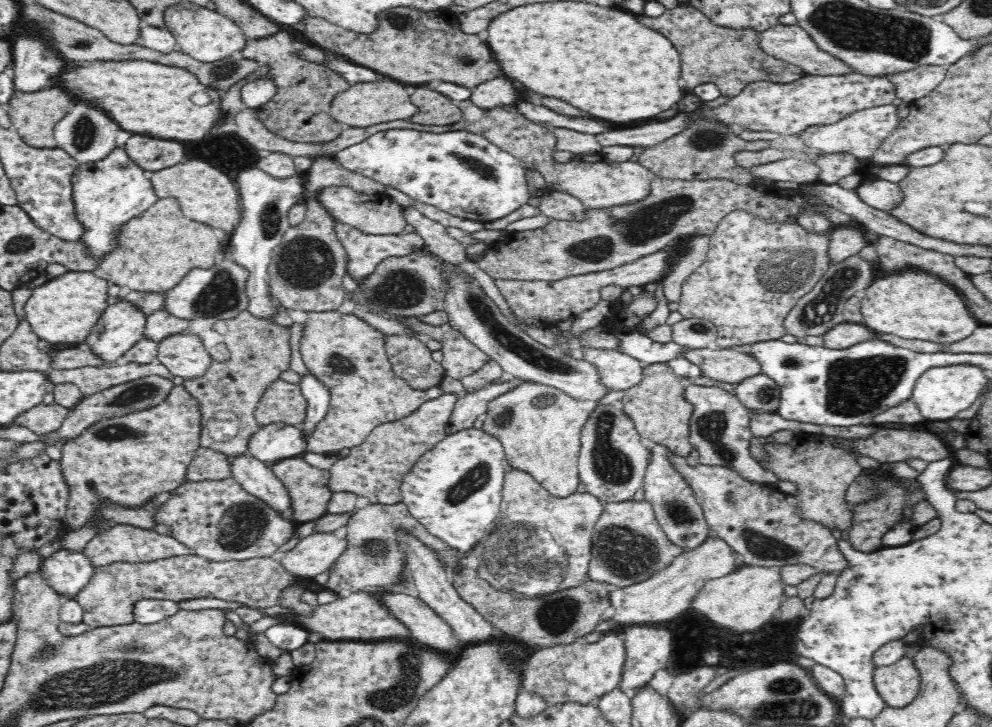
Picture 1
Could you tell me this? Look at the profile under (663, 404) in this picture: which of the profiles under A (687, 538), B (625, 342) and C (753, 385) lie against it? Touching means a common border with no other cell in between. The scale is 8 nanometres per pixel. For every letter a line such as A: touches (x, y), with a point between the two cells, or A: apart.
A: touches (663, 445)
B: touches (655, 362)
C: apart

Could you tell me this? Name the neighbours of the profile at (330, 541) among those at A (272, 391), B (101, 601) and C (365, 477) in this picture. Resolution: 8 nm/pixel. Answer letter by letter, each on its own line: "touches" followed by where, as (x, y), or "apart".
A: apart
B: touches (287, 570)
C: apart

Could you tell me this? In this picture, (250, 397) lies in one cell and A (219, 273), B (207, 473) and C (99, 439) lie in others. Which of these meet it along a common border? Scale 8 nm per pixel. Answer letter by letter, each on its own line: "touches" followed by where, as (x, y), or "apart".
A: touches (232, 317)
B: touches (215, 450)
C: touches (198, 409)

